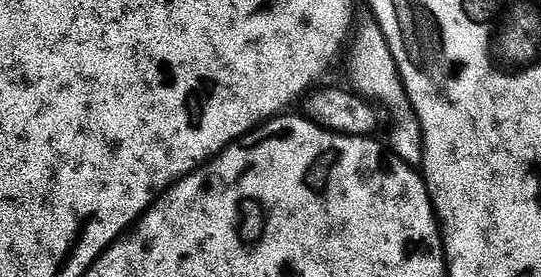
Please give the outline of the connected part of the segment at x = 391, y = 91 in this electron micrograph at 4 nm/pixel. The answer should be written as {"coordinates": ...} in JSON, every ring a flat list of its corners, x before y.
{"coordinates":[[376,23,363,26,358,35,356,32,355,41,356,37,357,58,353,61,352,88,362,97,367,97,370,101,378,103,387,111,389,108,394,121,393,134,389,137,390,143,393,144,392,156,398,157,405,165,420,166,425,154,421,124,416,111,413,109,413,104,409,102,405,85,401,81,401,72,391,55,391,47,387,47,387,39]]}

